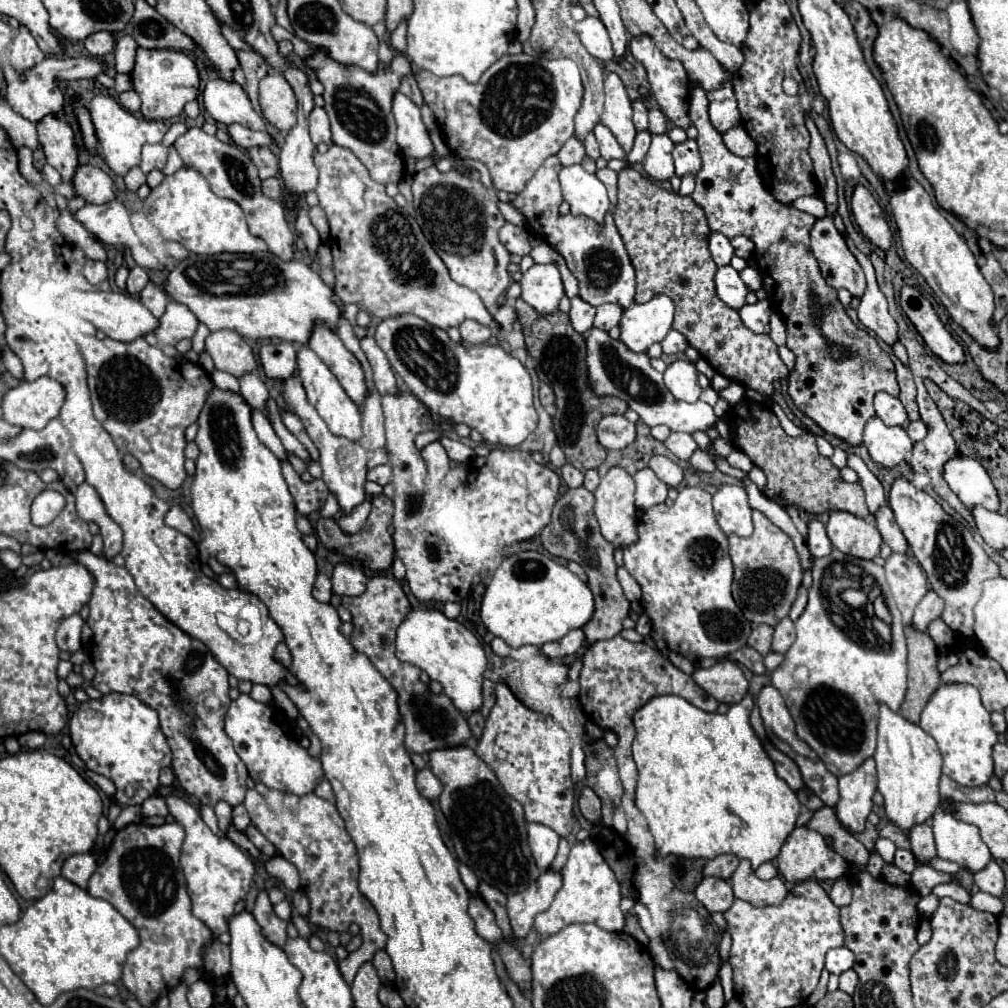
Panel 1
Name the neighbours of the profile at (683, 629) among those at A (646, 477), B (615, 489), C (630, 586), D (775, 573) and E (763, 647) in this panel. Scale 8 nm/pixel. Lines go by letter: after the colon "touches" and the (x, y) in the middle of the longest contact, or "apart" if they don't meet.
A: touches (651, 506)
B: touches (637, 533)
C: touches (635, 579)
D: touches (731, 585)
E: touches (748, 635)

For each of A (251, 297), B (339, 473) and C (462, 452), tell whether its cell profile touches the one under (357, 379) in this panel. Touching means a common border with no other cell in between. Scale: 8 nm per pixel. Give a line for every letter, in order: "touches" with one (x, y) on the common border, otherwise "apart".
A: touches (314, 325)
B: apart
C: apart

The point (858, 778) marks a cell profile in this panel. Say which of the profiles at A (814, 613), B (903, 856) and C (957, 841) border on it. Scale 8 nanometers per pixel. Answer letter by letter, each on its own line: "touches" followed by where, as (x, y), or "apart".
A: touches (855, 768)
B: apart
C: apart

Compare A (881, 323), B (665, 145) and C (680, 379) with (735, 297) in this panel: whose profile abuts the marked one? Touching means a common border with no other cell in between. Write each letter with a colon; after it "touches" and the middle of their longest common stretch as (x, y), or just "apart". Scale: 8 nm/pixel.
A: apart
B: apart
C: apart

